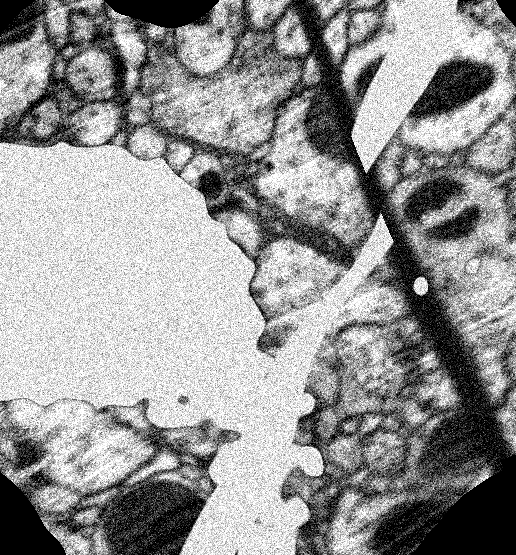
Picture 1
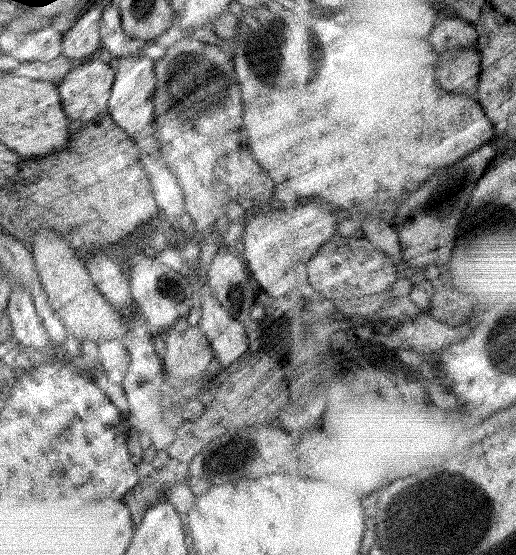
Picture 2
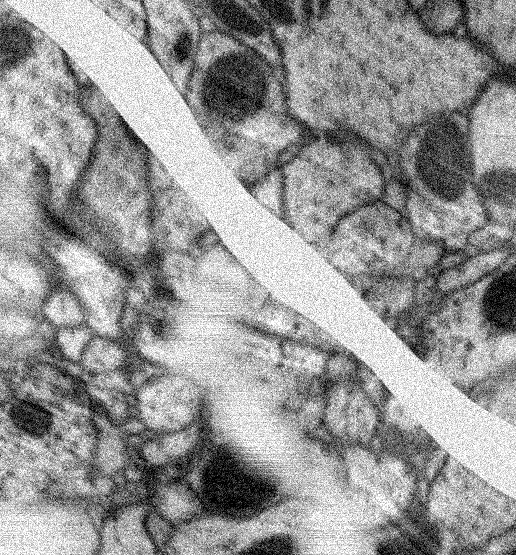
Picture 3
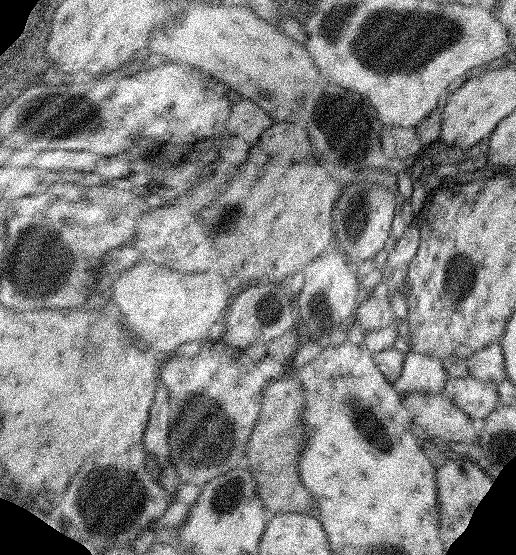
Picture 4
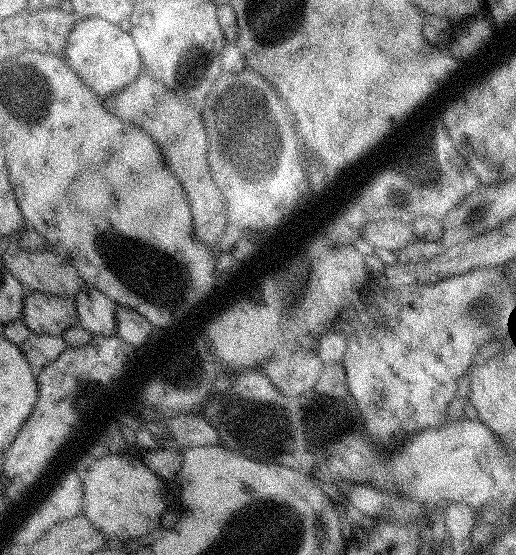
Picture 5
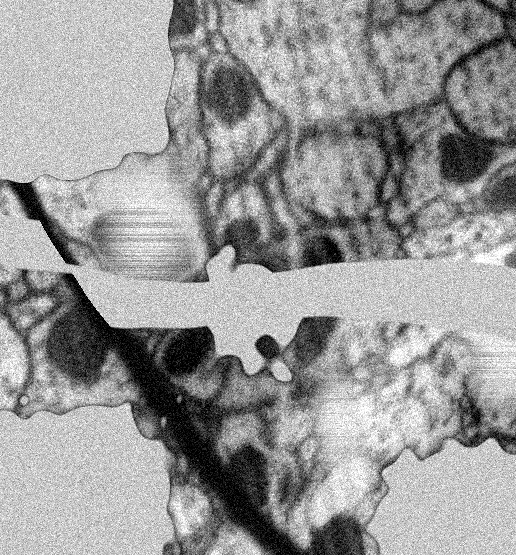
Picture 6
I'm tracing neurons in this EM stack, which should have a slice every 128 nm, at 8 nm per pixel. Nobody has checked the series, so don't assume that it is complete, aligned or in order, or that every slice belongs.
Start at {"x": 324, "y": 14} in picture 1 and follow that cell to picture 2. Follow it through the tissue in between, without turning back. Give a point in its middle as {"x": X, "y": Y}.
{"x": 82, "y": 39}

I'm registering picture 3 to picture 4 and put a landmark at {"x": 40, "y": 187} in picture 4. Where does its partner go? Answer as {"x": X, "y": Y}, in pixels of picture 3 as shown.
{"x": 483, "y": 230}

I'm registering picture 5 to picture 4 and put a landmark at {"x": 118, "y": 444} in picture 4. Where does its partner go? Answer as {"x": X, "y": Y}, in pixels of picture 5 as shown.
{"x": 306, "y": 68}

